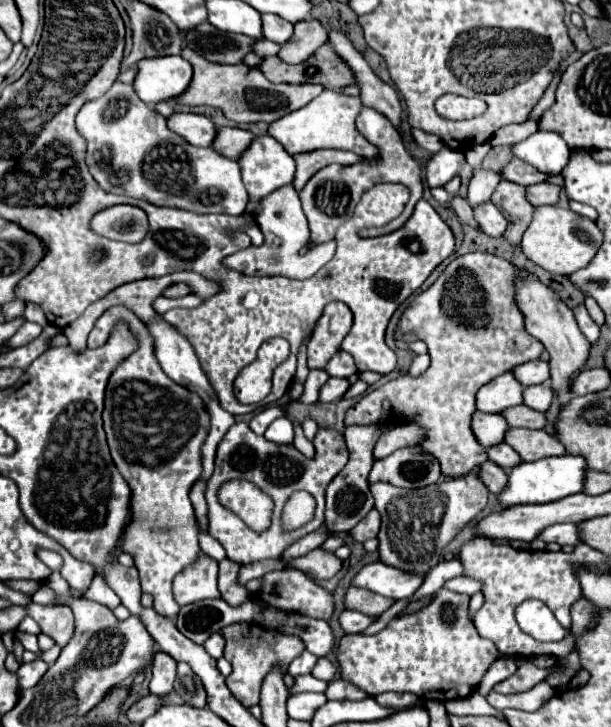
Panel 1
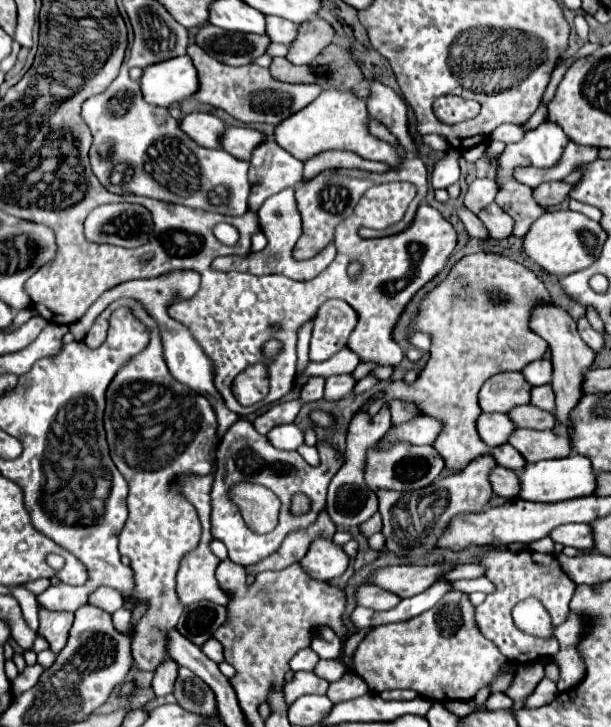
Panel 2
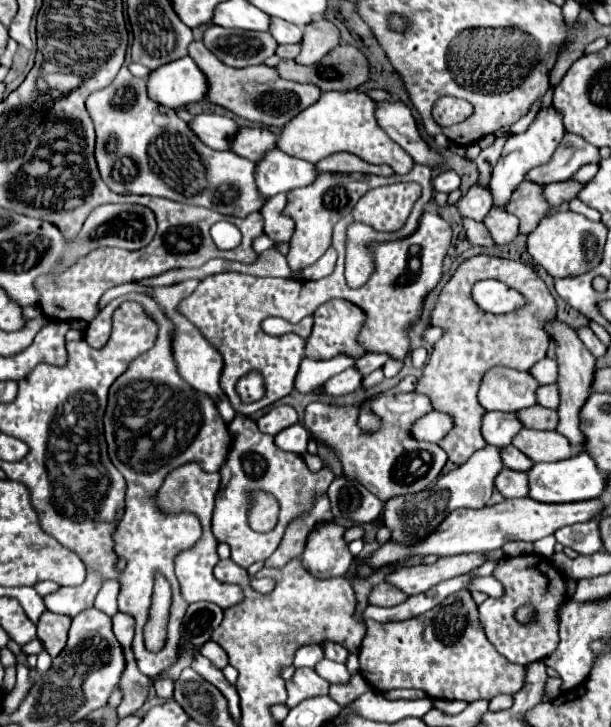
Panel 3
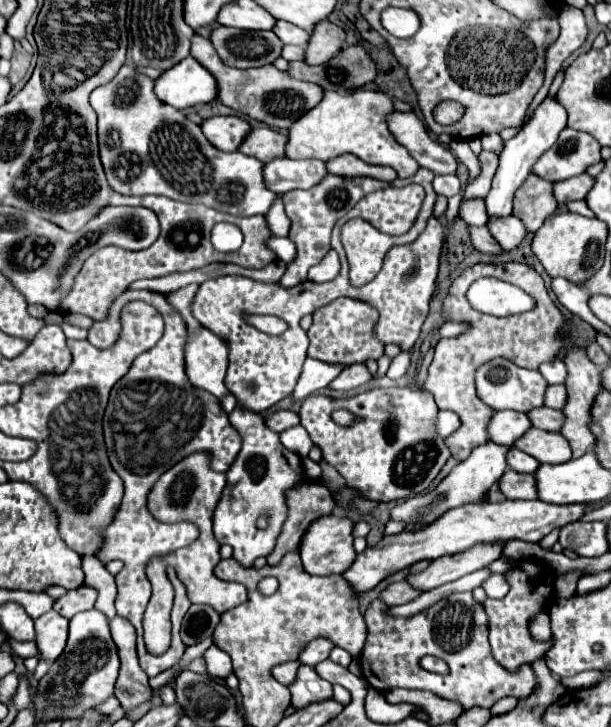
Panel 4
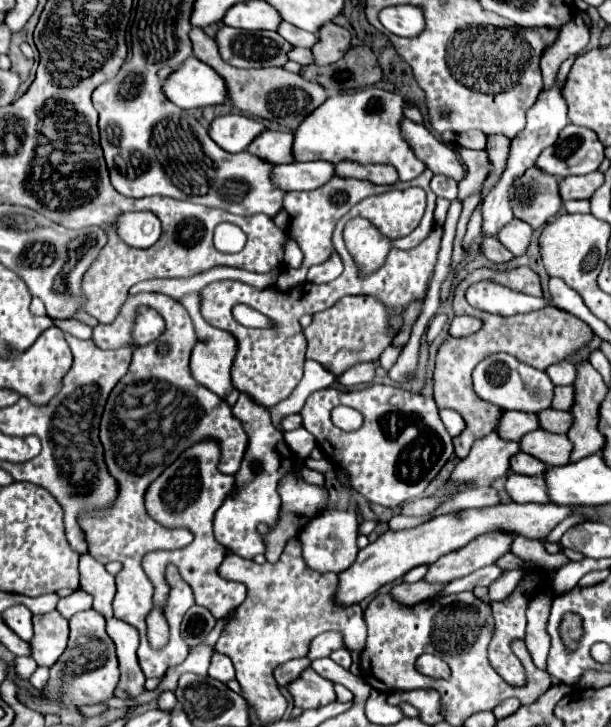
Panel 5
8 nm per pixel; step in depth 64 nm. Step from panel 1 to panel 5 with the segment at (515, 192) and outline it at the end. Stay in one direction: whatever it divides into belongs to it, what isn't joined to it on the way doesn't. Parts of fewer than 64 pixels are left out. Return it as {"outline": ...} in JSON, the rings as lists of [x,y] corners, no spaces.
{"outline":[[[532,166],[528,168],[528,172],[524,172],[518,184],[522,188],[522,194],[512,200],[514,218],[528,222],[536,230],[544,226],[548,218],[558,214],[562,198],[554,176],[546,176],[546,172],[540,172],[540,168]]]}

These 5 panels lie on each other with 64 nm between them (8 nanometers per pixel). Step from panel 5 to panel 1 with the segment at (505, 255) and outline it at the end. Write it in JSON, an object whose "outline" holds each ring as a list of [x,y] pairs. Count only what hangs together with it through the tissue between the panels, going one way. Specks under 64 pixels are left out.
{"outline":[[[454,196],[454,198],[450,198],[450,204],[452,204],[452,210],[456,212],[456,216],[458,216],[464,224],[468,224],[468,226],[472,226],[472,228],[478,230],[478,224],[476,224],[474,214],[472,214],[472,206],[470,206],[464,198]]]}

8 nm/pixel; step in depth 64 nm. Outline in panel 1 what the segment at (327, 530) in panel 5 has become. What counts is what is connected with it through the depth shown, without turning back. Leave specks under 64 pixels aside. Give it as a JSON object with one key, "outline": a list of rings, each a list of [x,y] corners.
{"outline":[[[314,548],[306,556],[294,558],[292,566],[302,572],[310,572],[312,578],[328,580],[328,578],[332,578],[342,568],[342,560],[334,552],[328,552],[324,548]]]}

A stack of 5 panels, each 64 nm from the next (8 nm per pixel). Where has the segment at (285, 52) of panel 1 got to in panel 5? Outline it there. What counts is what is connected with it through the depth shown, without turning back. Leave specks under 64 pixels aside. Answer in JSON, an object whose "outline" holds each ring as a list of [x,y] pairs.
{"outline":[[[326,24],[324,28],[320,28],[318,32],[320,42],[312,48],[316,64],[334,64],[336,60],[344,58],[344,54],[348,52],[348,48],[352,46],[352,36],[346,28],[336,26],[336,24]]]}

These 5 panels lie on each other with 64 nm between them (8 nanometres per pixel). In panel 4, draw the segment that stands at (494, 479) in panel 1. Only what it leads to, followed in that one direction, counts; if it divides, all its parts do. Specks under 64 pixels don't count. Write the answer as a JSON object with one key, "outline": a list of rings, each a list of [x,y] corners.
{"outline":[[[514,470],[504,472],[500,478],[500,490],[510,500],[536,500],[536,478],[532,474],[520,474]]]}

